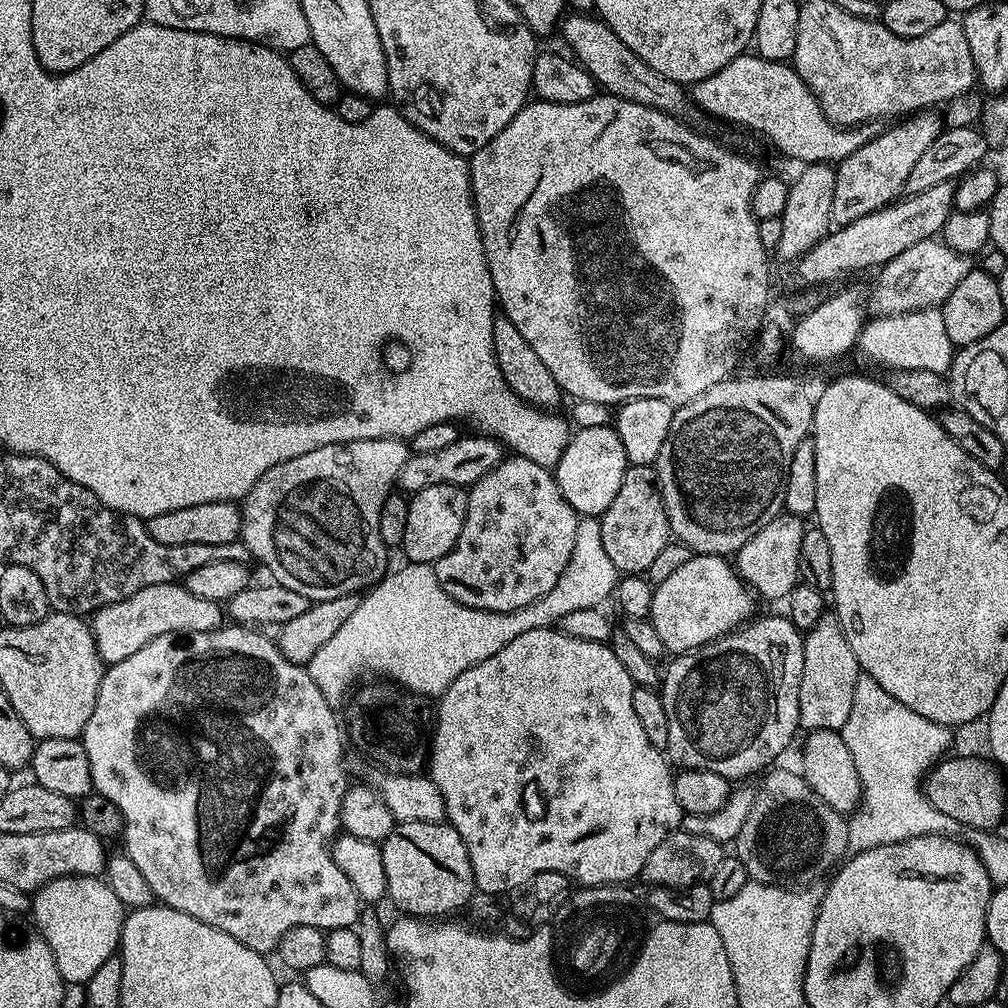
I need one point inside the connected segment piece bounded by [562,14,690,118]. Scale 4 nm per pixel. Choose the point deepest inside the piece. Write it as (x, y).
(618, 71)

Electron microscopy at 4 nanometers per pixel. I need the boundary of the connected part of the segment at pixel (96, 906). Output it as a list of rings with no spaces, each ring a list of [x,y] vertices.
[[[63,876],[46,882],[36,889],[30,909],[30,916],[36,919],[35,931],[50,946],[65,985],[84,985],[106,958],[117,955],[125,915],[114,890],[94,876]]]

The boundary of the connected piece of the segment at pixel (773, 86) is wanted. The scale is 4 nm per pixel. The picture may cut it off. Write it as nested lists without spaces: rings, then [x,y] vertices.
[[[755,54],[735,56],[722,70],[710,74],[710,78],[691,85],[690,96],[708,116],[737,124],[748,132],[765,136],[778,151],[801,165],[830,164],[850,158],[858,146],[866,146],[882,128],[869,122],[855,126],[835,124],[826,118],[822,106],[791,63],[783,60],[767,60]]]

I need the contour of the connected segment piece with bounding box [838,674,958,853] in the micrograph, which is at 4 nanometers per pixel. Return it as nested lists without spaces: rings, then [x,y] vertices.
[[[862,674],[858,678],[858,686],[854,686],[854,706],[850,706],[850,718],[846,718],[838,731],[850,754],[854,754],[854,766],[858,769],[862,793],[859,808],[847,817],[848,846],[853,853],[919,836],[943,836],[957,831],[954,818],[946,818],[942,810],[934,810],[922,787],[928,771],[945,755],[944,748],[948,750],[953,747],[951,727],[930,722],[930,718],[922,718],[922,714],[914,714],[910,706],[902,706],[898,698],[886,694],[886,690],[882,690],[874,678]]]

